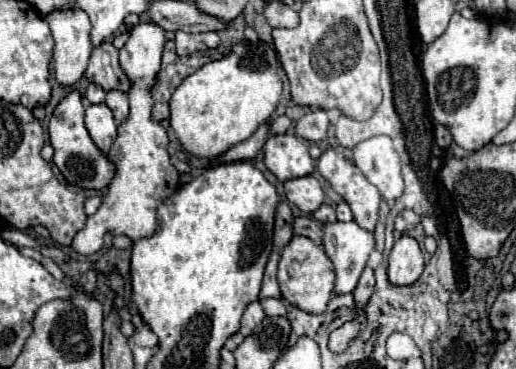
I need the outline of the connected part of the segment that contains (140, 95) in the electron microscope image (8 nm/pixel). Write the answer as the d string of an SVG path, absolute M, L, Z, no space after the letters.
M141 22L133 26L127 44L119 50L119 64L131 82L129 116L117 128L117 138L111 144L107 158L115 168L115 176L105 190L103 204L87 218L87 226L73 240L73 248L79 254L95 254L103 246L103 234L127 236L133 242L151 236L157 228L157 208L181 186L181 176L169 160L167 130L151 118L153 98L151 88L161 68L161 54L165 44L165 32L153 22Z

